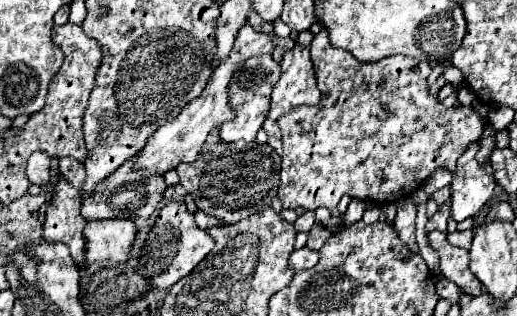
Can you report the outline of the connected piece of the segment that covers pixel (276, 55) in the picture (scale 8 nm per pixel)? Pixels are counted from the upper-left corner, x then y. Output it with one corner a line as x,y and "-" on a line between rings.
277,37
275,38
275,50
273,50
273,60
279,62
283,52
293,48
297,42
292,40
290,37

